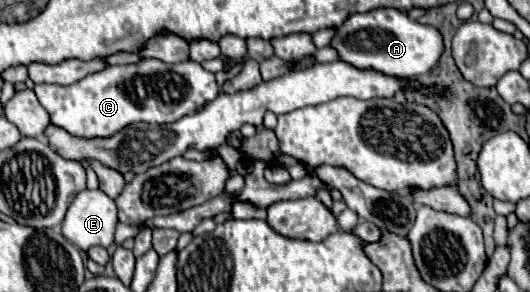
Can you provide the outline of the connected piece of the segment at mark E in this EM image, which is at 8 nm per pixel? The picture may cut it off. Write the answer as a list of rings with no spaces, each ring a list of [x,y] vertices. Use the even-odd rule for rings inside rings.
[[[100,189],[80,191],[62,221],[62,233],[76,247],[88,251],[92,245],[114,243],[116,203]]]

